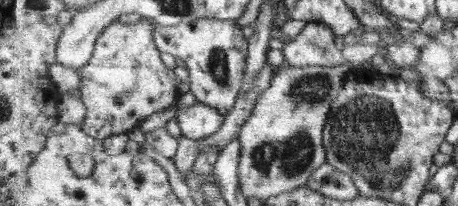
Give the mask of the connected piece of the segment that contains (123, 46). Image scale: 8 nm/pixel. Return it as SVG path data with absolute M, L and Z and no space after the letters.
M146 19L130 24L115 22L108 26L96 41L91 60L85 67L80 68L78 73L81 76L80 98L87 107L87 117L80 127L96 139L126 134L138 128L152 113L164 111L170 105L175 105L180 95L176 75L162 63L160 51L154 40L154 28Z

